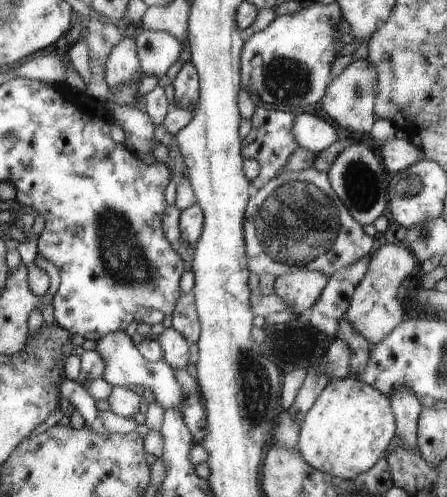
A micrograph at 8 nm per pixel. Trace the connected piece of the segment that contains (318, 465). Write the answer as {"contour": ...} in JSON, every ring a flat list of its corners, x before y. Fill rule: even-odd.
{"contour":[[349,375,340,379,333,379,317,395,299,424,298,453,315,470,340,479,355,478,358,474,367,472,374,465,374,462,378,461,381,452,385,448,389,448,387,444,393,438,393,434,396,434,397,429,397,423,393,422,394,412,391,412,391,409,388,396,375,390,367,383]]}

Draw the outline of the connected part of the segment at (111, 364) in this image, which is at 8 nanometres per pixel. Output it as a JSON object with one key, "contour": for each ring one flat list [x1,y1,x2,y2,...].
{"contour":[[115,331,107,333,96,341,95,351,102,356,105,366,103,367,102,375,100,376,117,390,125,390,126,386,137,386,140,384,145,388,149,388,155,397,155,400,165,409,179,409,184,397,184,391,177,382,173,369,163,359,158,361,148,361,143,358,140,352,137,352,129,337,125,336,123,331]]}

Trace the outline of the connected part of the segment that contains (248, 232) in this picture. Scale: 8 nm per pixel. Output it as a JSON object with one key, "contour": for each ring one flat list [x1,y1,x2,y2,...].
{"contour":[[313,167,298,171,279,172,249,195,244,212,242,229,244,230,245,256,249,272,281,276,303,267,314,267,324,275,331,276,357,259,367,256,372,238,355,222,345,205,333,192,326,172]]}

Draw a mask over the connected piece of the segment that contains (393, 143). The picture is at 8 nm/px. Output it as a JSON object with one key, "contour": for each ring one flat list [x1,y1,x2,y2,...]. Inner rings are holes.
{"contour":[[391,138,380,144,381,162,388,176,413,165,423,156,423,149,407,139],[383,160,383,161,382,161]]}

